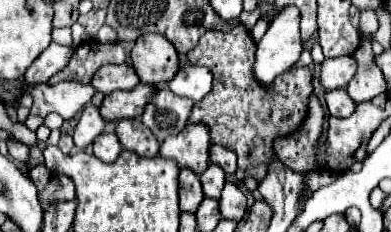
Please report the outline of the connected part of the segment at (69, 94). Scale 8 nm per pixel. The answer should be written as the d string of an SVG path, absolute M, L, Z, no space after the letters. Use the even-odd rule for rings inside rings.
M61 81L57 85L37 85L29 91L33 95L33 107L27 117L27 129L37 131L45 117L55 111L65 119L75 117L97 93L93 85L81 85L77 81Z

